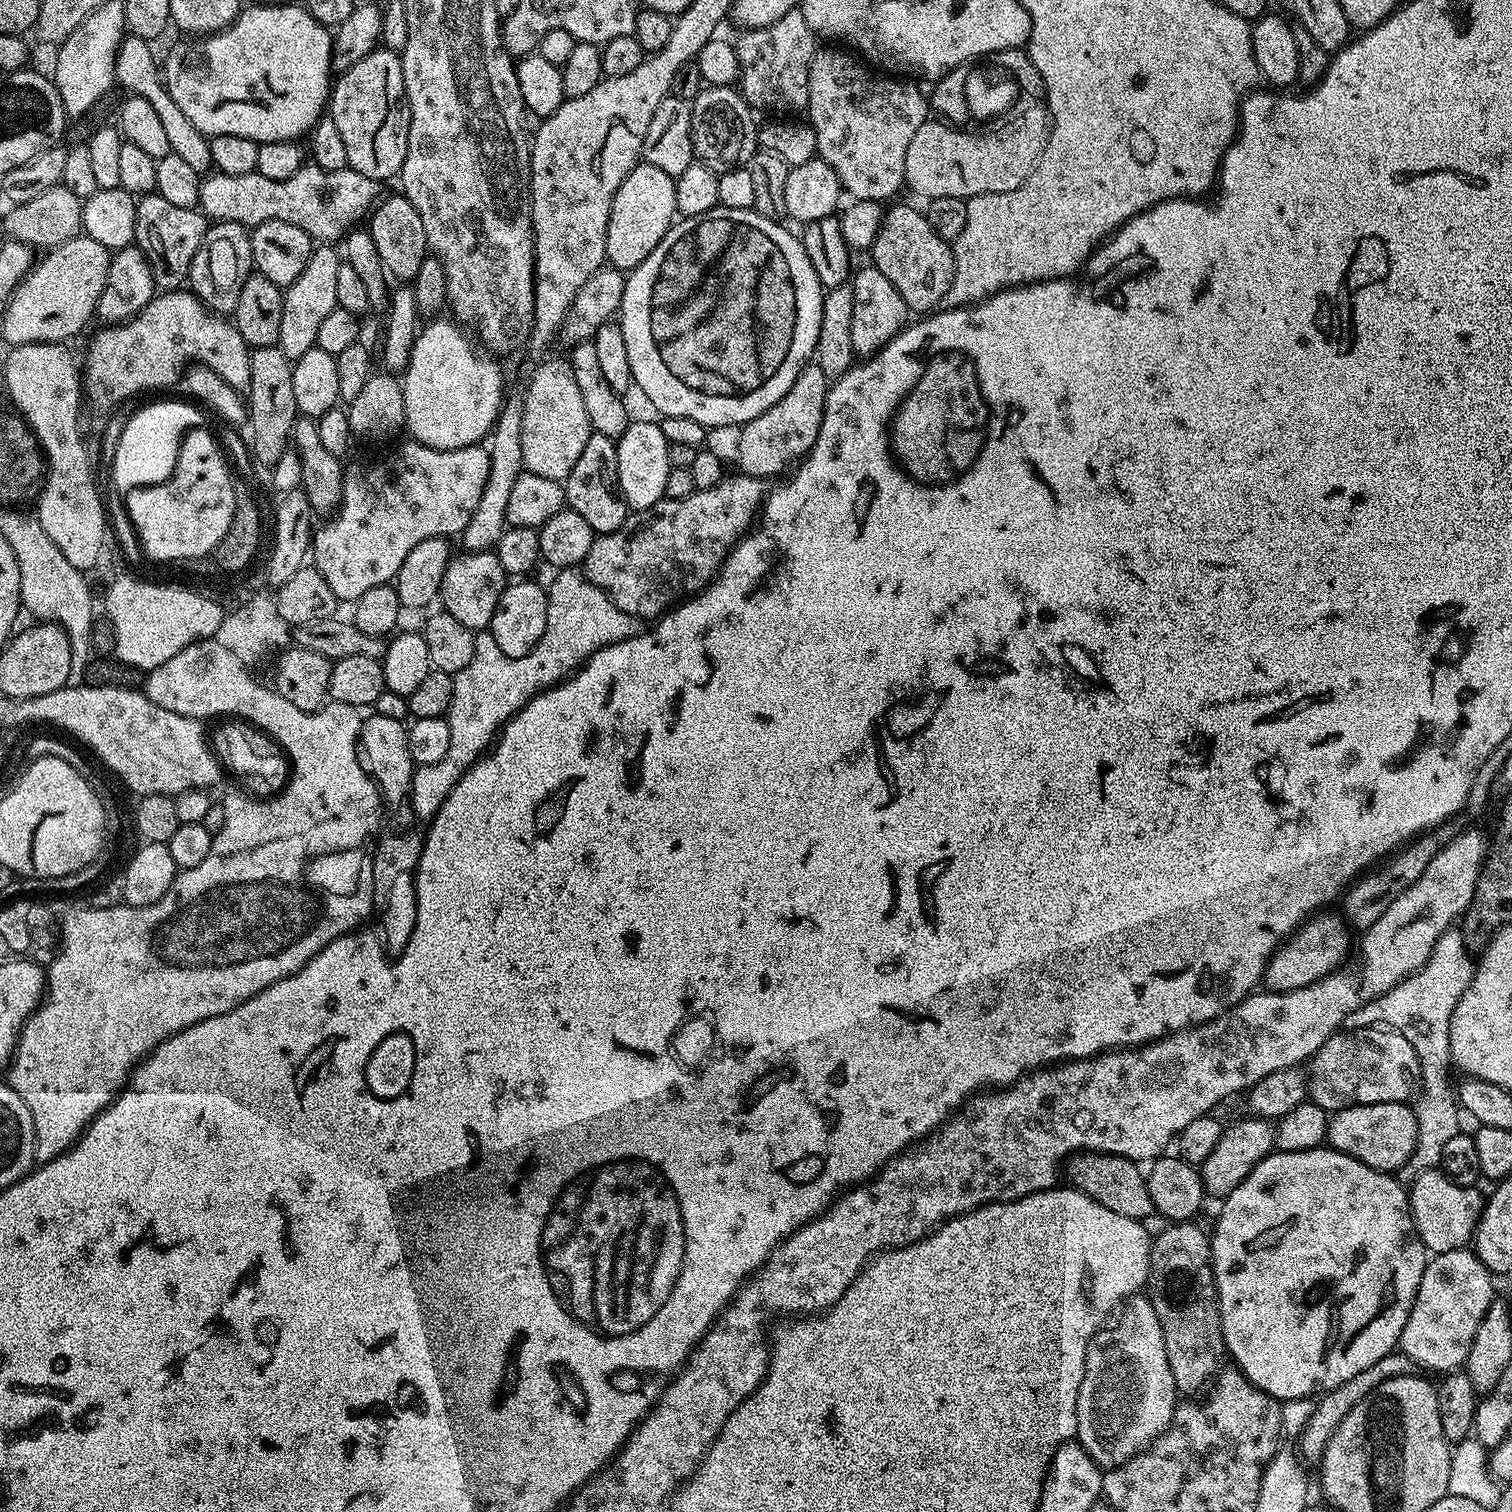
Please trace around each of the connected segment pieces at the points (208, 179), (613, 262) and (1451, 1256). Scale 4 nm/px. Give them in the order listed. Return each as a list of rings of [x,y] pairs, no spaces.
[[[311,162],[305,163],[304,167],[298,170],[298,174],[294,174],[294,178],[286,178],[282,182],[274,182],[274,178],[262,178],[262,174],[257,171],[237,176],[213,171],[200,181],[198,208],[212,222],[229,220],[245,226],[255,226],[264,220],[290,222],[294,226],[306,230],[306,234],[312,237],[313,241],[336,242],[332,240],[338,239],[339,241],[341,237],[361,223],[360,219],[364,220],[376,208],[382,196],[380,188],[382,188],[381,181],[366,178],[352,168],[346,167],[342,170],[327,172]]]
[[[637,163],[630,174],[618,186],[614,202],[610,206],[610,222],[606,230],[606,260],[611,267],[627,274],[637,268],[643,260],[662,242],[677,219],[674,186],[676,181],[670,174],[662,174],[658,166]]]
[[[1467,1247],[1435,1253],[1424,1268],[1414,1306],[1410,1310],[1410,1318],[1406,1318],[1406,1326],[1400,1335],[1399,1351],[1408,1355],[1413,1365],[1419,1369],[1429,1368],[1432,1372],[1440,1372],[1439,1374],[1459,1369],[1467,1361],[1474,1334],[1478,1334],[1478,1326],[1493,1302],[1492,1280],[1493,1273],[1476,1257],[1475,1251]]]

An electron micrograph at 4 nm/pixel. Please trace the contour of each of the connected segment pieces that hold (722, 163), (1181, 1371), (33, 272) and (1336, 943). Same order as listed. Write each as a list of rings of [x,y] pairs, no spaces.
[[[704,86],[692,105],[692,155],[697,161],[717,174],[747,165],[758,150],[758,123],[754,109],[744,101],[735,87],[713,88]]]
[[[1172,1222],[1167,1225],[1164,1232],[1158,1234],[1152,1244],[1152,1271],[1150,1273],[1150,1299],[1154,1306],[1154,1314],[1158,1314],[1158,1322],[1162,1322],[1162,1338],[1166,1338],[1166,1358],[1170,1358],[1170,1374],[1174,1374],[1174,1382],[1176,1383],[1176,1391],[1181,1397],[1196,1398],[1196,1396],[1205,1391],[1215,1381],[1218,1373],[1221,1371],[1222,1363],[1220,1359],[1225,1359],[1226,1349],[1224,1347],[1224,1335],[1222,1334],[1222,1326],[1220,1325],[1220,1299],[1218,1298],[1218,1290],[1216,1289],[1216,1279],[1212,1273],[1212,1241],[1209,1233],[1203,1232],[1196,1225],[1196,1222]]]
[[[86,235],[74,237],[62,246],[45,251],[44,256],[33,263],[32,268],[22,278],[22,282],[12,291],[6,310],[2,314],[4,320],[4,340],[8,346],[18,344],[54,344],[68,342],[88,324],[88,319],[96,316],[98,298],[102,298],[102,290],[106,286],[106,274],[112,261],[110,250],[102,246],[102,242],[94,242],[94,238]]]
[[[1324,910],[1304,921],[1287,941],[1276,949],[1264,972],[1263,983],[1273,992],[1289,992],[1295,988],[1304,988],[1331,972],[1337,971],[1348,956],[1348,947],[1352,944],[1353,933],[1343,915]]]

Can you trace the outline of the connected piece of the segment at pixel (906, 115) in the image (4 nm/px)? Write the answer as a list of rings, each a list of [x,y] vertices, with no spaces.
[[[836,46],[824,47],[821,47],[812,59],[806,109],[807,123],[812,125],[817,134],[816,151],[819,159],[826,161],[838,174],[841,189],[847,195],[849,192],[852,200],[891,201],[891,196],[899,188],[905,187],[906,150],[910,147],[914,134],[918,134],[920,127],[930,118],[929,97],[925,93],[923,96],[919,88],[921,85],[911,79],[881,74],[857,59],[851,51],[841,50]]]

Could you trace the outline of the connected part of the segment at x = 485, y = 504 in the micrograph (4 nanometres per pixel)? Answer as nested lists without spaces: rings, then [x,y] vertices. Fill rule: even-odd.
[[[523,391],[516,392],[507,397],[503,401],[500,417],[496,419],[496,426],[490,433],[490,441],[487,445],[488,461],[490,462],[490,470],[486,480],[486,490],[482,490],[482,498],[478,501],[478,510],[474,510],[470,522],[465,526],[462,533],[462,541],[464,540],[464,548],[470,552],[490,552],[495,549],[498,538],[502,538],[505,528],[509,527],[506,518],[506,506],[510,502],[510,490],[514,490],[514,482],[520,477],[521,472],[525,471],[524,459],[522,458],[522,416],[524,414],[524,395]]]

